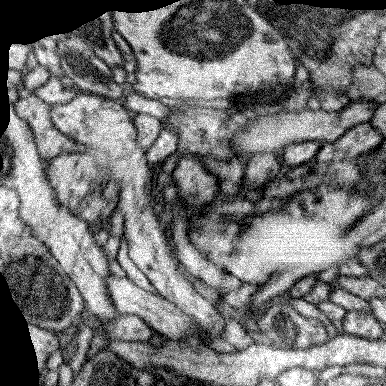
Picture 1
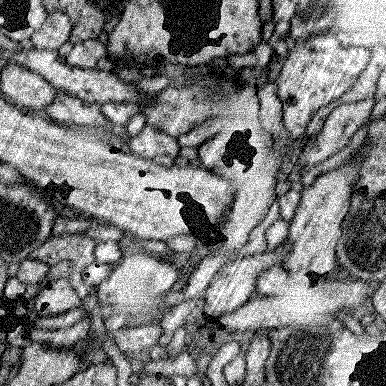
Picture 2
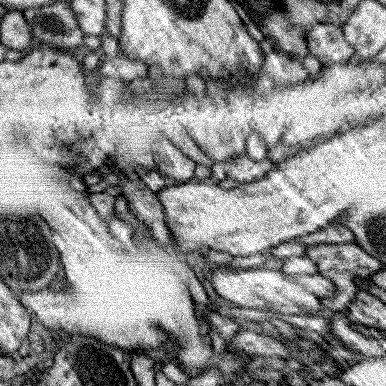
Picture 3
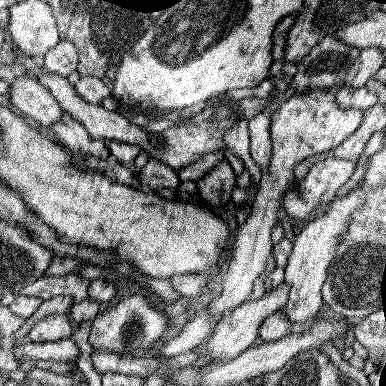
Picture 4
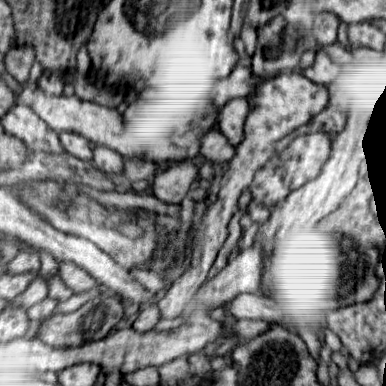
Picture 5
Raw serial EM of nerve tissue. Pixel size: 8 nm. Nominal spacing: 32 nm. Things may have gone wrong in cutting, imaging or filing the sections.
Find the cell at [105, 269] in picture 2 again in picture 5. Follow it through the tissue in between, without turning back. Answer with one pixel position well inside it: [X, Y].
[42, 310]

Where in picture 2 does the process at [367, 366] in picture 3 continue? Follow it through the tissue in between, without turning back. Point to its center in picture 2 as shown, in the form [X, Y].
[41, 368]

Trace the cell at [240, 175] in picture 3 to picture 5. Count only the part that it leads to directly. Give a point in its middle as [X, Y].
[104, 161]

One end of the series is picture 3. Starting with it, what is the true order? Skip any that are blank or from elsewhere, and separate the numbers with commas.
3, 2, 4, 1, 5

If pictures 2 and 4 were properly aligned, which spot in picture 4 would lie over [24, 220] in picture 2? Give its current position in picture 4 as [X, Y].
[20, 258]

